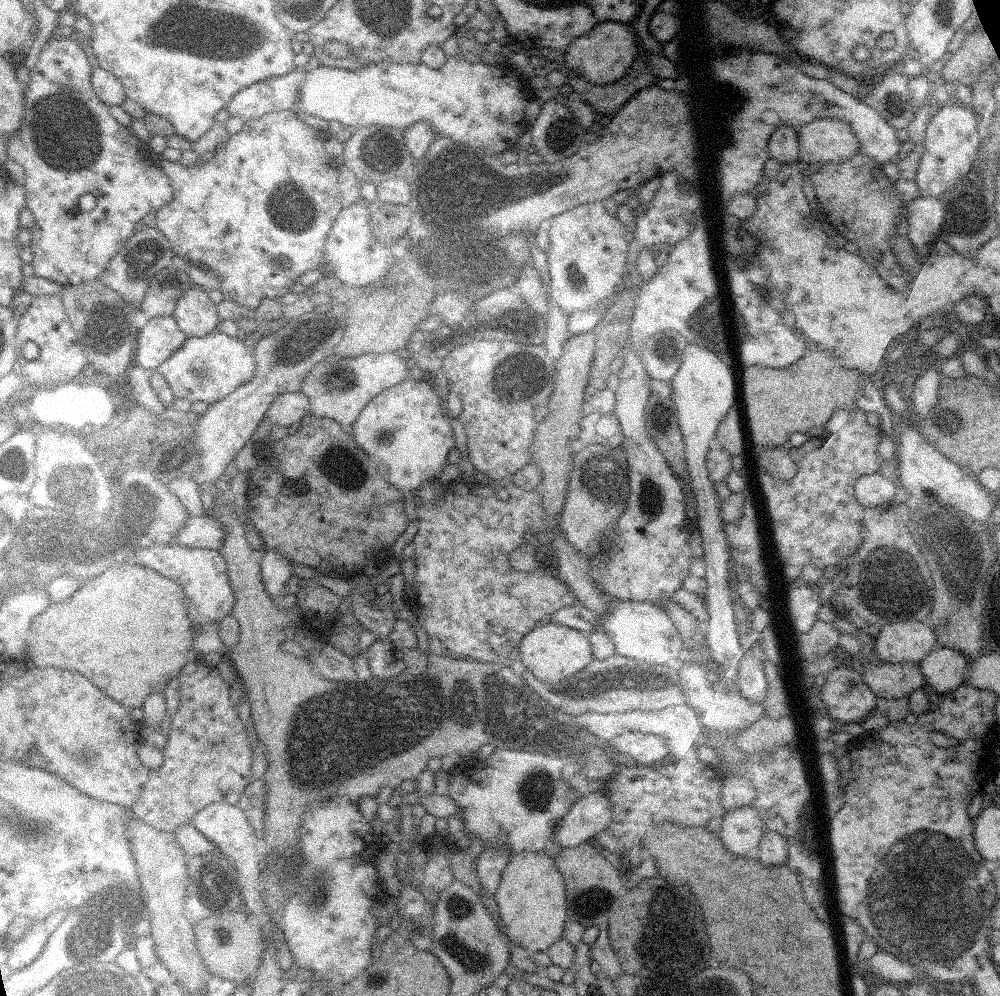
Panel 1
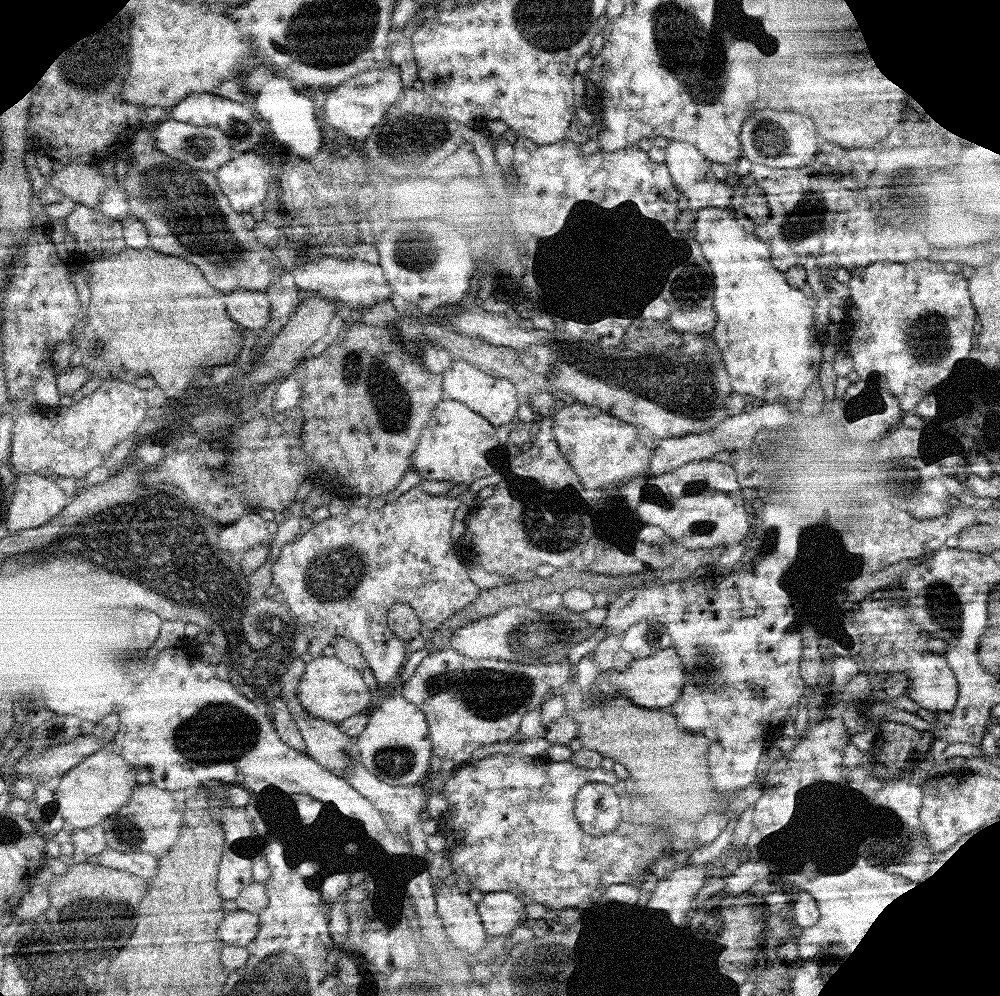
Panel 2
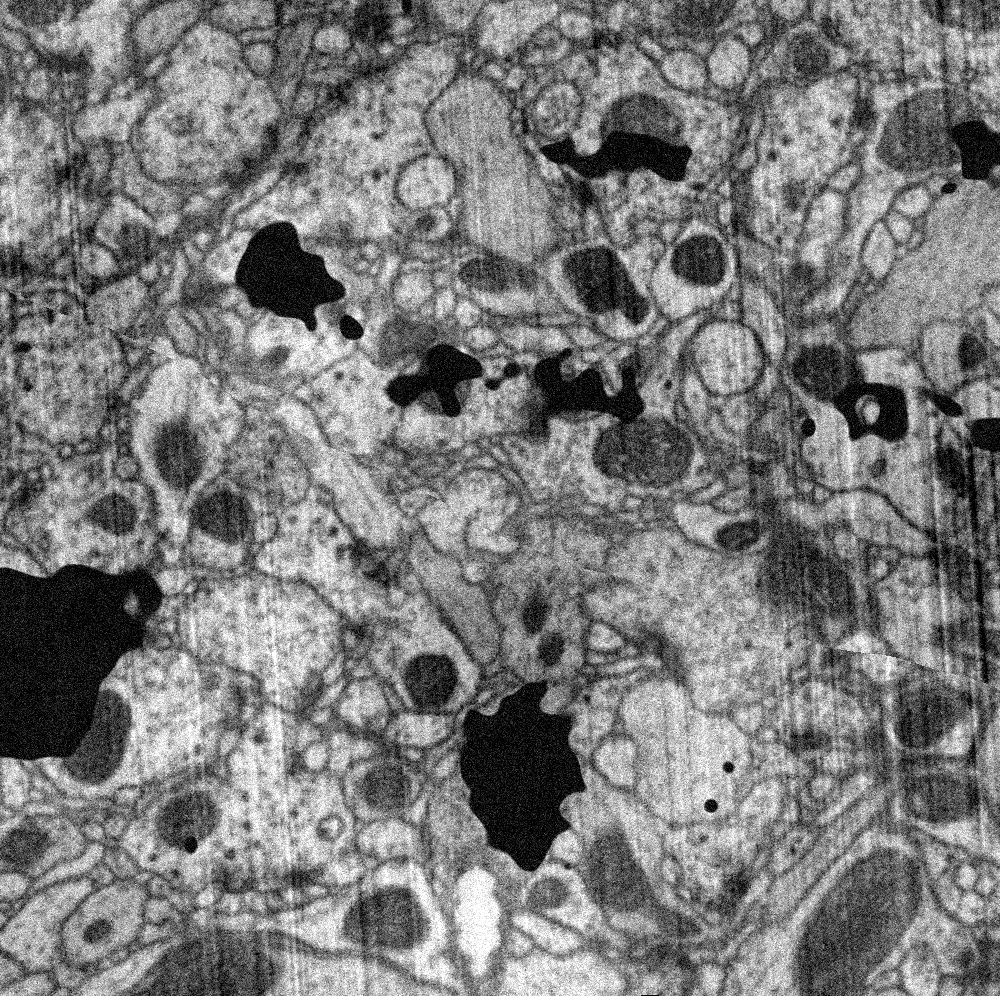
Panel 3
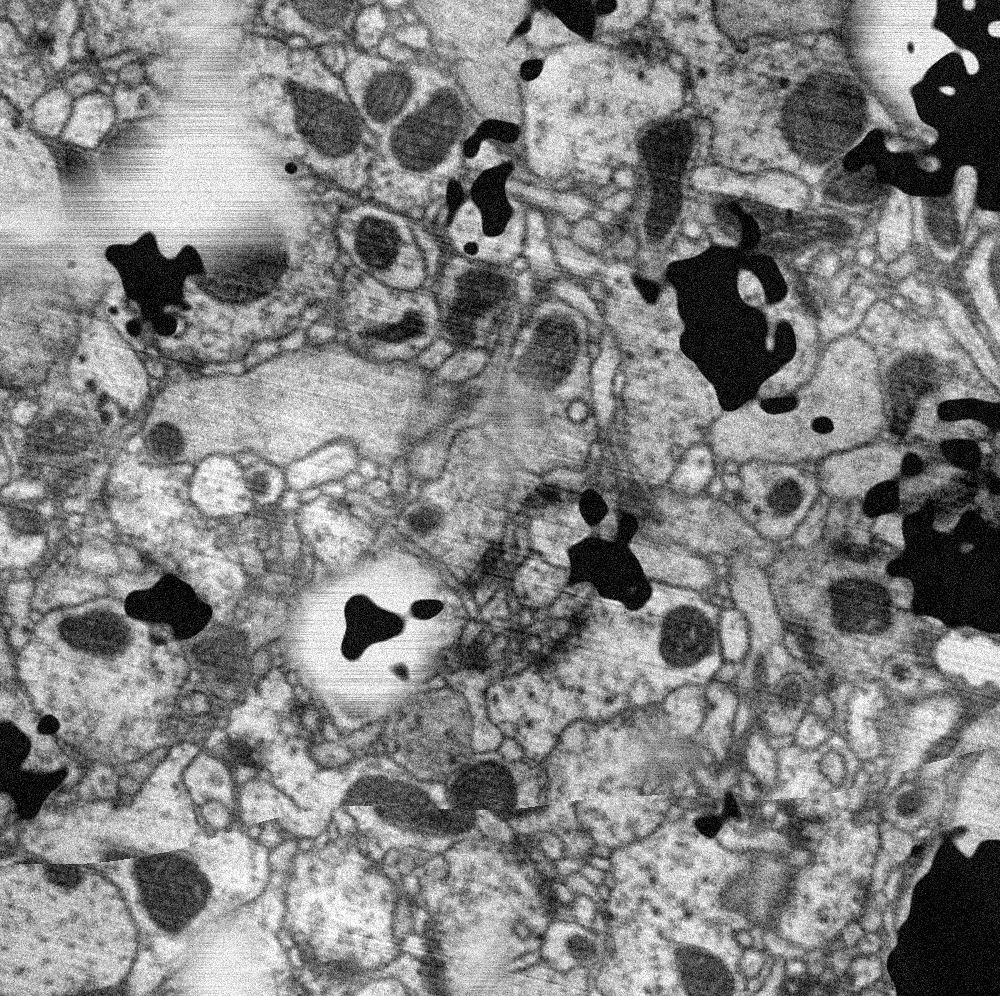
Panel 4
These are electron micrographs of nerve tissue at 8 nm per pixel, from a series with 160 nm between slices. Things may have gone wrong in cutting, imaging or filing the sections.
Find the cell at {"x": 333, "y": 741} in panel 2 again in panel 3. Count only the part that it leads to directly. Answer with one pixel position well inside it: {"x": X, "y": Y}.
{"x": 738, "y": 415}

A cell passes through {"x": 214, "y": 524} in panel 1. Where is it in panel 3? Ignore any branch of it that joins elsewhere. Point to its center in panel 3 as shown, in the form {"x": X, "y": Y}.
{"x": 615, "y": 760}

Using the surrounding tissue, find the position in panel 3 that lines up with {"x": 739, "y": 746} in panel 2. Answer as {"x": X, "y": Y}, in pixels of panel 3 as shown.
{"x": 405, "y": 92}

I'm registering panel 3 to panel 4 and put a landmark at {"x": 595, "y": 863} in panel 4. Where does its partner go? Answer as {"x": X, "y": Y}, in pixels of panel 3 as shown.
{"x": 168, "y": 616}

